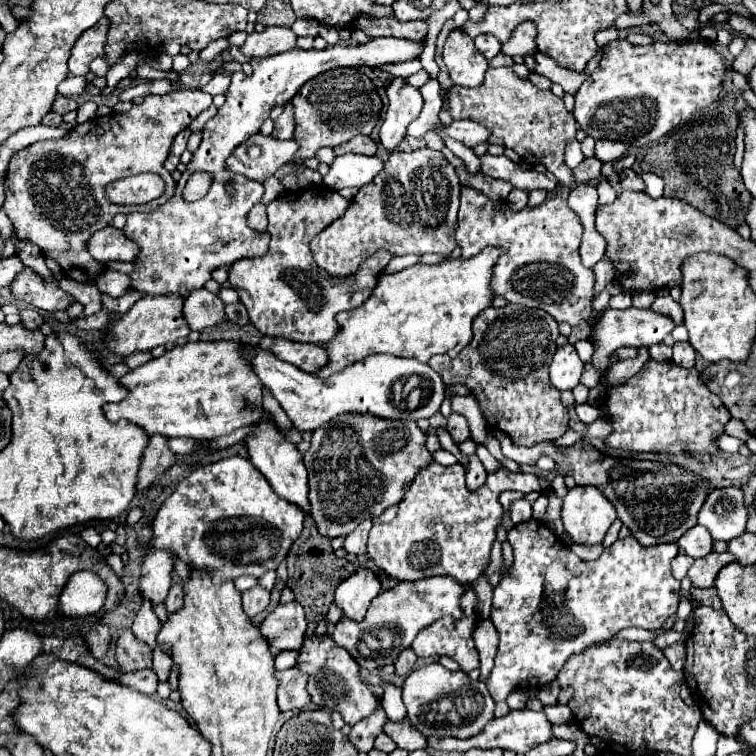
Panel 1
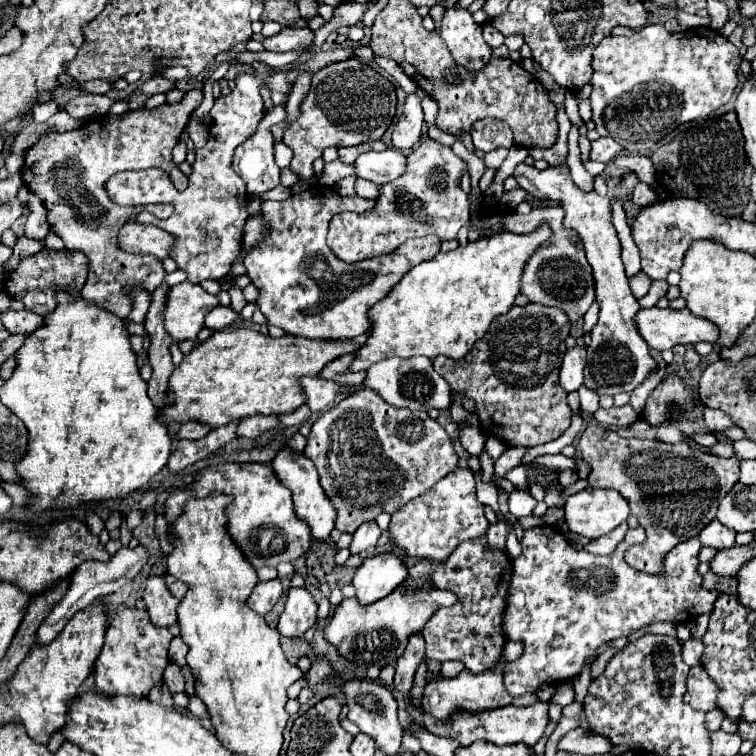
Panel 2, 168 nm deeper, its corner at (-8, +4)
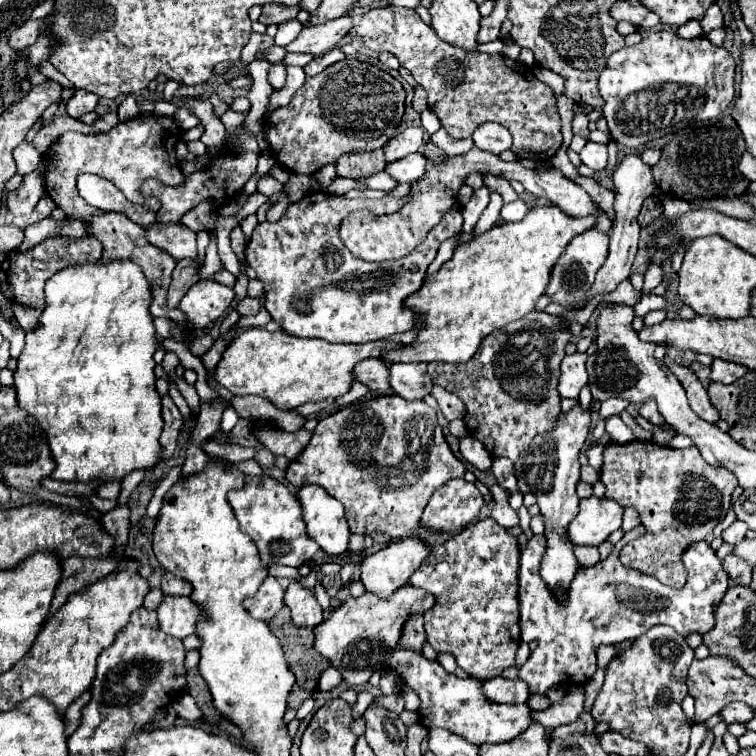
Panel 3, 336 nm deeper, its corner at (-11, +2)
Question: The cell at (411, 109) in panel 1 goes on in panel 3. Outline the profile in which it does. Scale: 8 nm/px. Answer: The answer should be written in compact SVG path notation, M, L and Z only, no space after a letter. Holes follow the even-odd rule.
M406 127L400 135L392 137L392 141L388 141L386 145L386 161L396 161L396 159L402 159L410 153L416 153L420 151L422 147L422 127Z

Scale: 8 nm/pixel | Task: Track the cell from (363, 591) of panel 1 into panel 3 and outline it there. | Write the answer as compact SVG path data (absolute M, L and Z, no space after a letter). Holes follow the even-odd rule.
M404 539L400 543L390 543L384 549L366 557L360 565L360 581L366 591L378 597L390 597L396 589L410 583L412 573L420 567L420 561L428 557L424 541Z

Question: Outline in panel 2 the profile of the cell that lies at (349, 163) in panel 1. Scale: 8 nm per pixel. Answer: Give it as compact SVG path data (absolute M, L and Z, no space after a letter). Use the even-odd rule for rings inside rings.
M385 149L381 153L369 151L355 161L355 171L357 171L357 177L383 185L401 177L405 173L405 163L407 163L407 157L397 149Z

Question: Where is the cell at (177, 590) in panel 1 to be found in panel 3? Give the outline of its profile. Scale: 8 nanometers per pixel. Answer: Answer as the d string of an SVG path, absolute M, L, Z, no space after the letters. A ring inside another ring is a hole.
M164 573L160 581L160 589L162 593L168 593L168 595L190 595L192 593L192 587L188 585L188 581L172 577L170 573Z

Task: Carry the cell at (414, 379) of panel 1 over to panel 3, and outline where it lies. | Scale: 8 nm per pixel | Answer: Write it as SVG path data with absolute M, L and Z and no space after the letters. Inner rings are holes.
M392 363L390 365L390 389L408 401L422 401L432 393L432 377L426 371L426 363Z

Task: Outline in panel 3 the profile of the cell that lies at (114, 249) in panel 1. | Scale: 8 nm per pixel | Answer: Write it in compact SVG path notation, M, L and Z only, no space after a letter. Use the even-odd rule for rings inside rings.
M154 223L154 225L146 227L144 233L152 245L166 251L176 261L186 259L186 257L196 259L196 233L192 229L188 229L186 225L182 225L182 223L172 223L172 225Z

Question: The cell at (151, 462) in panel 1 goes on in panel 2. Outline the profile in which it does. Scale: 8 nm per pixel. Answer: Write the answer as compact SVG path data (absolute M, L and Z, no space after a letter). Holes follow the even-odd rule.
M185 423L181 425L177 437L179 439L201 439L209 433L209 427L205 427L203 423Z

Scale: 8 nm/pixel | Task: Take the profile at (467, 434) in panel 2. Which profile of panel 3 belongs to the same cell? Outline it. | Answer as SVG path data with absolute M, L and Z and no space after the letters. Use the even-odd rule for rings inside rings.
M468 435L468 437L462 437L460 439L460 453L462 457L472 463L476 469L480 471L488 471L490 469L490 463L492 463L492 457L490 453L484 449L484 445L480 441L476 441L476 437Z

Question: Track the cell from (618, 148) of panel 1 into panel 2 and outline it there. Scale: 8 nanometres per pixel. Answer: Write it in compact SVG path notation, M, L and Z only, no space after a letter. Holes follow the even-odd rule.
M599 137L597 141L591 143L591 153L589 159L591 161L601 161L601 163L609 163L611 159L615 159L619 153L623 151L623 147L619 143L615 143L609 137Z

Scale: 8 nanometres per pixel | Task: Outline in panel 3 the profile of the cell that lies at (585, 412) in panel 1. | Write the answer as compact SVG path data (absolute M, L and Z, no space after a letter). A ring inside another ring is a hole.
M612 415L612 417L606 419L606 433L610 433L612 441L614 443L620 443L620 445L634 441L632 431L624 425L624 421L620 419L620 415Z

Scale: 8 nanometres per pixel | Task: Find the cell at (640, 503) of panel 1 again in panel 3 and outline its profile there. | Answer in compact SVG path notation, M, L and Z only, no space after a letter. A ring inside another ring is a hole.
M630 441L624 445L608 443L604 447L600 481L606 487L606 497L620 505L634 507L646 527L644 537L628 543L620 551L620 561L670 587L684 587L686 573L682 553L692 543L706 539L706 535L724 519L730 509L732 491L738 485L732 471L708 465L696 447L672 449L654 441Z

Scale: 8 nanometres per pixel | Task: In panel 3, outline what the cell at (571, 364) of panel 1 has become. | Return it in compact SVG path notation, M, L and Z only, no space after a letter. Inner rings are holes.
M586 353L566 355L562 359L562 373L558 379L558 391L562 397L578 397L580 389L586 385Z

